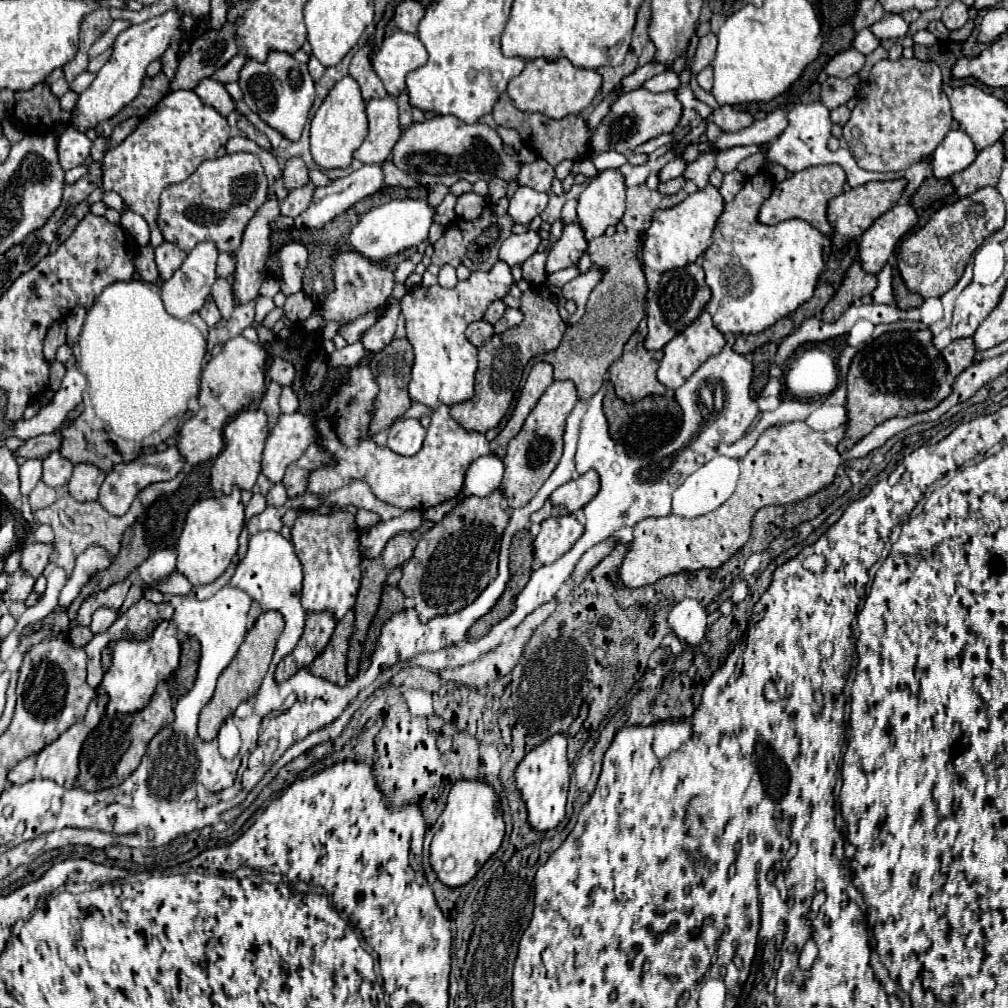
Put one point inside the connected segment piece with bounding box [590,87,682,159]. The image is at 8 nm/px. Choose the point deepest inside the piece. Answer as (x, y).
(638, 116)

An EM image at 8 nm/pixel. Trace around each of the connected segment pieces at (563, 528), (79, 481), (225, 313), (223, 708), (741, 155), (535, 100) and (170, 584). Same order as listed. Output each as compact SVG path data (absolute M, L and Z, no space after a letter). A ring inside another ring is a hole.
M574 515L550 517L542 521L542 531L534 539L534 557L548 565L562 557L584 533L584 525Z
M80 463L74 467L72 479L68 481L68 493L80 501L96 501L98 499L98 489L102 485L102 481L106 479L106 473L100 471L96 465L88 465L88 463Z
M218 277L212 285L212 299L218 305L220 313L224 319L228 319L232 315L234 309L234 297L232 297L232 289L230 289L230 281Z
M252 601L252 607L250 607L250 613L248 613L248 619L250 619L250 625L254 623L254 627L248 631L248 635L246 635L246 639L244 639L244 643L240 645L240 649L238 649L238 653L236 653L236 657L232 659L232 663L224 669L224 673L220 675L220 679L218 679L218 687L216 687L216 691L214 691L214 697L212 697L212 701L202 709L202 713L200 713L200 723L198 723L198 733L200 733L200 737L204 739L204 741L212 741L212 739L216 739L216 735L218 735L218 731L220 731L220 725L236 711L236 707L242 703L242 701L246 701L246 699L250 699L250 697L254 697L256 693L258 693L258 689L260 689L260 683L262 683L262 679L264 679L264 673L268 671L268 665L270 665L270 661L272 661L272 653L274 653L274 647L276 647L276 641L278 641L278 637L280 637L280 633L282 633L282 629L284 629L284 617L282 617L282 613L276 613L276 611L266 611L266 613L262 613L262 607L256 603L256 601Z
M750 145L750 147L732 147L732 149L726 149L726 151L720 151L716 167L722 173L730 173L730 171L734 171L738 167L738 163L742 159L746 159L748 155L752 155L756 151L760 151L760 147L756 147L756 145Z
M532 59L526 61L524 71L508 83L506 93L514 101L514 105L522 111L538 111L552 119L562 119L566 115L578 115L580 111L584 111L592 103L600 87L602 75L598 71L574 67L568 59L560 61Z
M172 573L166 581L152 585L152 589L158 589L166 597L170 597L170 595L186 595L186 593L190 593L192 585L188 583L188 579L182 573Z

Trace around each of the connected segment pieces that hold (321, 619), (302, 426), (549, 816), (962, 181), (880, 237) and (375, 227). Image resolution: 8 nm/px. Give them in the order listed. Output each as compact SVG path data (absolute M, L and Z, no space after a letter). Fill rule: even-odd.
M332 611L310 613L306 617L306 627L300 643L286 659L282 659L282 663L276 669L276 679L284 681L290 675L294 675L298 669L308 667L324 651L326 643L334 633L334 627L336 627L336 619L332 617Z
M280 415L278 425L268 435L264 445L262 473L272 483L280 483L286 467L298 461L312 441L316 441L316 429L306 415Z
M558 733L556 737L550 737L548 741L544 741L544 745L538 745L536 749L528 751L524 761L520 761L520 765L516 767L514 779L516 779L516 787L520 789L522 801L526 803L530 827L536 831L554 829L566 815L566 793L570 783L566 737Z
M998 141L996 145L982 149L970 167L952 175L956 193L960 197L968 197L976 189L982 189L986 185L996 185L1002 171L1002 163L1004 163L1004 143Z
M898 203L888 213L878 217L874 225L862 235L860 261L866 273L880 273L894 253L898 241L918 223L918 215L912 205Z
M398 199L384 203L380 207L370 209L358 225L350 233L350 243L354 251L358 251L362 257L370 261L382 261L390 255L396 255L400 251L406 251L410 247L418 247L426 237L428 229L432 225L434 211L426 205L422 199Z

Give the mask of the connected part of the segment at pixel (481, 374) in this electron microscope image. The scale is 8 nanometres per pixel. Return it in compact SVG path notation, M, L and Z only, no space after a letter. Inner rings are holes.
M536 287L522 293L520 309L524 313L524 321L520 325L506 329L500 335L492 335L480 347L480 353L478 353L480 363L478 363L478 371L476 371L476 395L470 401L450 407L450 415L464 429L486 433L488 429L498 427L498 423L504 419L504 415L508 413L508 409L512 405L512 399L514 399L520 379L522 379L522 371L528 365L528 361L540 353L556 349L562 341L562 335L568 325L564 321L560 321L560 313L558 313L558 307L554 305L554 301L544 299Z

